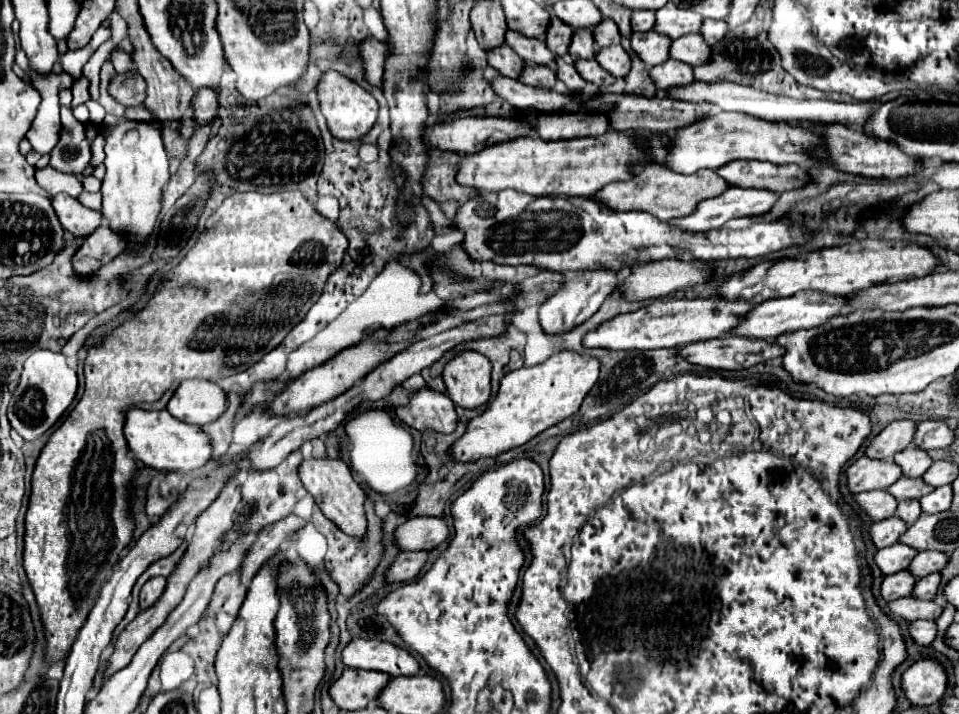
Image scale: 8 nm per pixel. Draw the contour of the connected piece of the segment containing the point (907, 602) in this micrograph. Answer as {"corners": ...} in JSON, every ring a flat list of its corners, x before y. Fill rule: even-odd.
{"corners":[[899,598,895,602,889,604,889,608,905,618,907,622,913,622,913,620,919,620,919,618,925,618,925,620,937,620,943,612,943,606,935,604,933,600,919,600,919,598]]}

